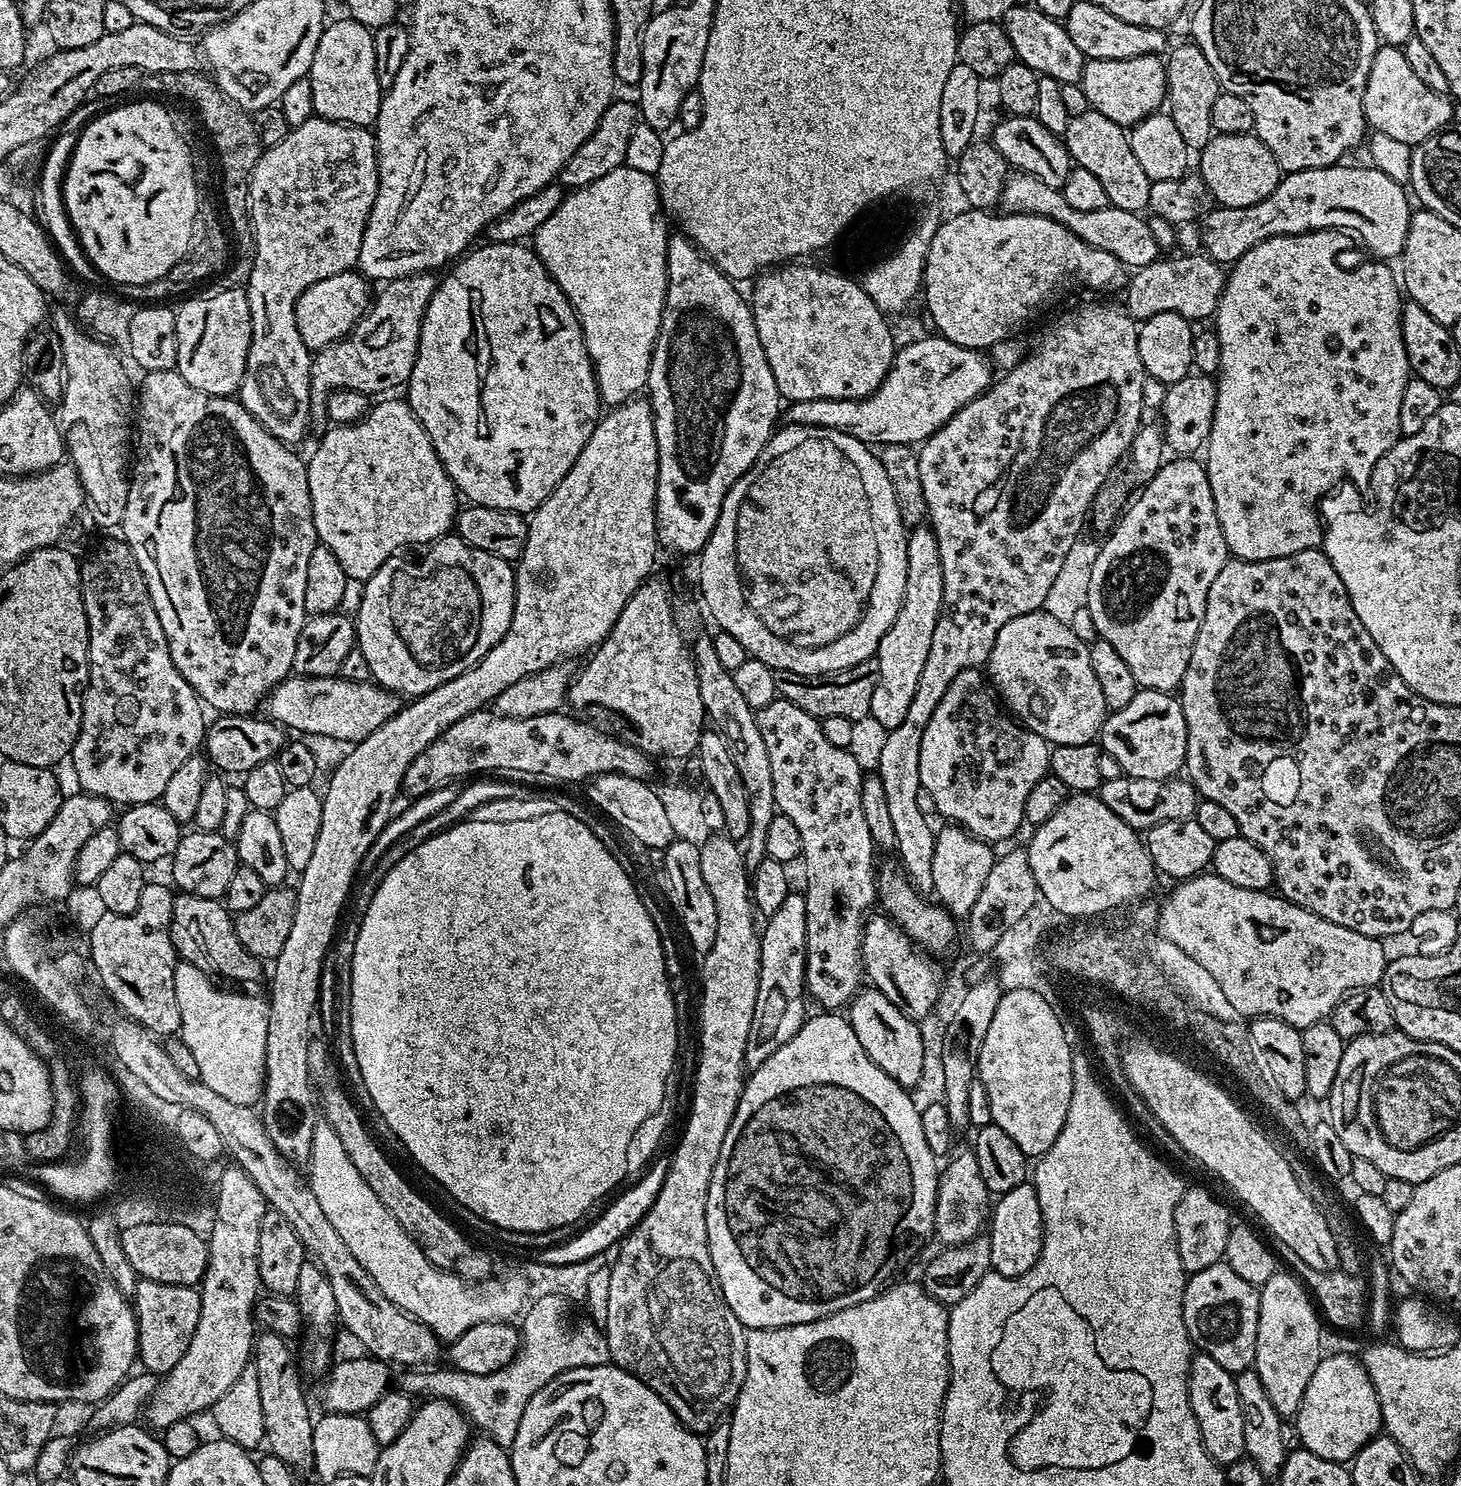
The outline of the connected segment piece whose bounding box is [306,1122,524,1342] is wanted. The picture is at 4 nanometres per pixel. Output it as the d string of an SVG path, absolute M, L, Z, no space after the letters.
M327 1122L317 1123L312 1139L312 1152L307 1158L306 1167L308 1167L306 1181L314 1190L314 1198L318 1198L318 1206L322 1206L326 1218L330 1218L330 1226L338 1230L342 1242L350 1246L350 1254L358 1258L358 1262L367 1270L370 1278L374 1278L378 1290L382 1290L382 1294L386 1294L390 1302L397 1304L404 1312L410 1313L415 1320L421 1320L435 1336L440 1337L441 1341L457 1340L463 1332L470 1330L470 1326L478 1322L491 1320L512 1322L524 1312L519 1306L521 1296L524 1294L524 1283L519 1279L508 1281L500 1276L483 1282L469 1283L454 1272L435 1268L423 1250L417 1246L415 1238L400 1225L398 1218L394 1218L394 1214L390 1214L390 1210L382 1206L378 1194L374 1194L374 1190L366 1186L366 1178L358 1174L354 1162L350 1162L350 1154L346 1154L338 1134L334 1134L334 1130Z

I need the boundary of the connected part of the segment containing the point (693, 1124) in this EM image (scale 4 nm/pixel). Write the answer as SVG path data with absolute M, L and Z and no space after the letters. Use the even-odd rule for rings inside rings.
M712 834L707 837L708 841L700 844L700 863L702 865L702 878L706 881L706 887L714 898L714 914L718 914L718 930L714 930L714 946L703 953L700 964L700 1061L696 1064L696 1077L692 1080L692 1105L688 1108L688 1121L684 1124L684 1133L676 1144L676 1153L672 1160L667 1161L668 1173L661 1190L653 1200L648 1212L641 1218L638 1225L620 1240L620 1253L616 1261L610 1265L608 1276L608 1301L604 1304L604 1322L602 1329L609 1343L611 1363L616 1367L624 1369L632 1376L637 1376L692 1432L707 1434L719 1420L725 1419L726 1413L736 1403L742 1382L746 1378L746 1362L748 1361L748 1346L744 1341L745 1327L738 1322L734 1310L726 1302L726 1298L720 1289L718 1274L714 1270L714 1262L710 1258L708 1239L706 1238L706 1198L710 1190L710 1178L714 1166L718 1162L718 1154L722 1150L722 1142L726 1142L726 1130L730 1130L730 1122L736 1113L736 1107L740 1101L740 1095L744 1089L746 1079L746 1038L750 1034L750 1022L754 1018L754 998L758 998L758 970L760 969L760 932L758 931L758 913L752 900L752 888L750 885L750 870L744 865L744 854L741 845L732 840L727 834Z

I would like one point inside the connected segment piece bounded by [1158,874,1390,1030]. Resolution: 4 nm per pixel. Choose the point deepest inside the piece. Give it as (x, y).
(1270, 957)

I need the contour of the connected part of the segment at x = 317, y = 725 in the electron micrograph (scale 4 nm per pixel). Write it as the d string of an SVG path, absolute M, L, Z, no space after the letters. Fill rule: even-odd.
M293 674L287 676L266 697L267 715L285 729L291 730L293 728L296 731L293 733L303 734L305 737L325 736L328 740L348 740L347 742L364 740L370 734L374 734L374 730L378 730L378 726L382 726L382 722L394 718L394 714L398 714L401 707L401 697L397 693L391 692L389 688L381 688L372 680L350 682L339 674L334 676L298 676Z

